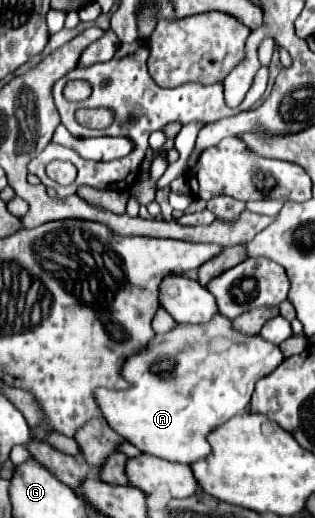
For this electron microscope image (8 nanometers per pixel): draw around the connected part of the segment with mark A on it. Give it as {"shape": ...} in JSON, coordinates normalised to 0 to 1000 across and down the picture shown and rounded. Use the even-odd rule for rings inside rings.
{"shape":[[[689,604],[663,624],[562,624],[537,643],[492,647],[454,678],[416,685],[384,708],[384,724],[416,747],[390,755],[314,747],[302,755],[302,774],[340,820],[448,875],[600,898],[663,878],[670,863],[657,855],[657,836],[727,813],[740,801],[778,793],[810,739],[873,716],[892,697],[898,685],[879,666],[841,658],[829,647],[778,647],[740,635],[733,616]]]}

